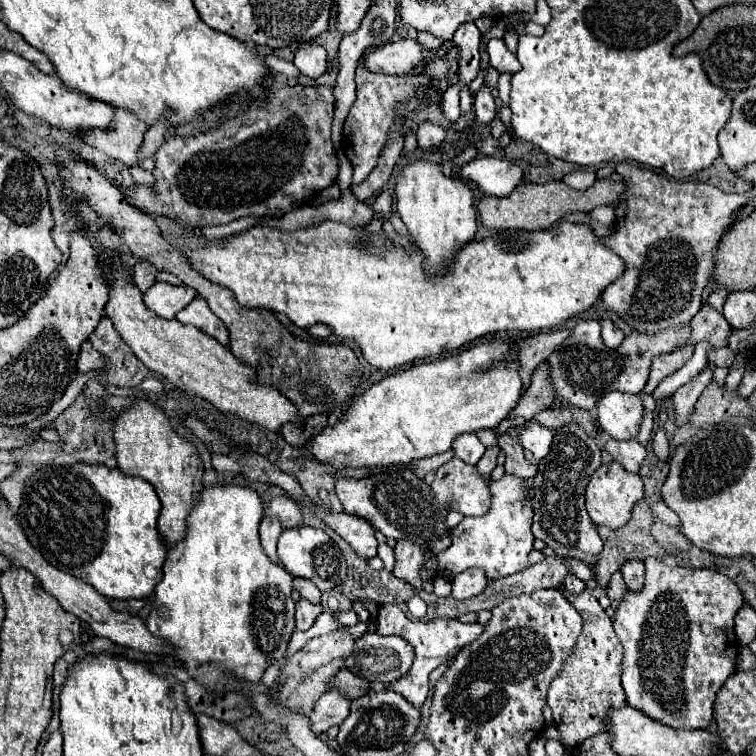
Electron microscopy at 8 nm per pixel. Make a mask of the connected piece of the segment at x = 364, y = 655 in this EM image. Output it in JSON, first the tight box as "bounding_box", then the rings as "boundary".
{"bounding_box":[344,633,412,683],"boundary":[[[364,633],[356,639],[356,651],[344,659],[344,669],[368,681],[392,683],[412,665],[412,647],[400,637]]]}

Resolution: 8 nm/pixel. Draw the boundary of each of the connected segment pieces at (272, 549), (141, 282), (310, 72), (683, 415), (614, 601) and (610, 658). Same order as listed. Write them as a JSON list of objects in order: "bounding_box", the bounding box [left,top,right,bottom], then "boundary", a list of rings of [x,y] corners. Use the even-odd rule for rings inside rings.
[{"bounding_box":[260,517,282,563],"boundary":[[[272,517],[262,519],[262,523],[260,523],[260,545],[272,563],[280,563],[278,555],[276,555],[276,541],[278,541],[280,533],[282,533],[282,525],[278,519],[272,519]]]},{"bounding_box":[132,261,158,293],"boundary":[[[138,261],[134,267],[134,273],[132,273],[132,279],[140,287],[140,291],[144,293],[156,283],[156,273],[158,273],[156,267],[152,267],[148,261]]]},{"bounding_box":[294,43,328,79],"boundary":[[[304,43],[296,51],[294,65],[300,69],[302,75],[306,75],[310,79],[318,79],[324,73],[324,69],[328,67],[324,47],[322,45],[316,45],[316,43]]]},{"bounding_box":[674,367,712,425],"boundary":[[[712,367],[704,369],[696,379],[692,379],[688,385],[682,385],[674,395],[674,413],[676,413],[676,425],[688,425],[690,423],[690,415],[694,413],[694,405],[702,393],[702,389],[712,381]]]},{"bounding_box":[606,571,626,610],"boundary":[[[616,571],[616,573],[612,575],[606,591],[610,599],[611,607],[616,610],[618,605],[620,605],[620,601],[622,601],[622,597],[624,597],[624,593],[626,593],[626,585],[624,585],[624,579],[622,579],[620,571]]]},{"bounding_box":[548,587,626,747],"boundary":[[[564,587],[558,589],[580,613],[582,633],[576,641],[576,649],[572,649],[570,659],[566,659],[560,673],[550,683],[548,707],[554,713],[554,723],[562,735],[562,743],[568,747],[576,747],[584,739],[596,733],[604,733],[608,729],[608,711],[626,705],[626,695],[620,685],[622,647],[612,629],[610,617],[588,589],[584,589],[580,595],[564,591]]]}]

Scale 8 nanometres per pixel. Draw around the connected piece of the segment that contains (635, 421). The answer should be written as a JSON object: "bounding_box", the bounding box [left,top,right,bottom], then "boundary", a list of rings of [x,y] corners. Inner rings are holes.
{"bounding_box":[596,391,644,441],"boundary":[[[610,391],[604,395],[598,405],[596,423],[618,441],[628,441],[638,437],[638,429],[644,417],[644,405],[638,395]]]}

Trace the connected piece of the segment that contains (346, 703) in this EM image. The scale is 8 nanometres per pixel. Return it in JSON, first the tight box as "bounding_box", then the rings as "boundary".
{"bounding_box":[310,691,350,735],"boundary":[[[326,691],[314,705],[314,711],[310,713],[312,719],[312,731],[316,735],[322,735],[332,725],[340,725],[350,713],[350,699],[342,695],[340,691]]]}

